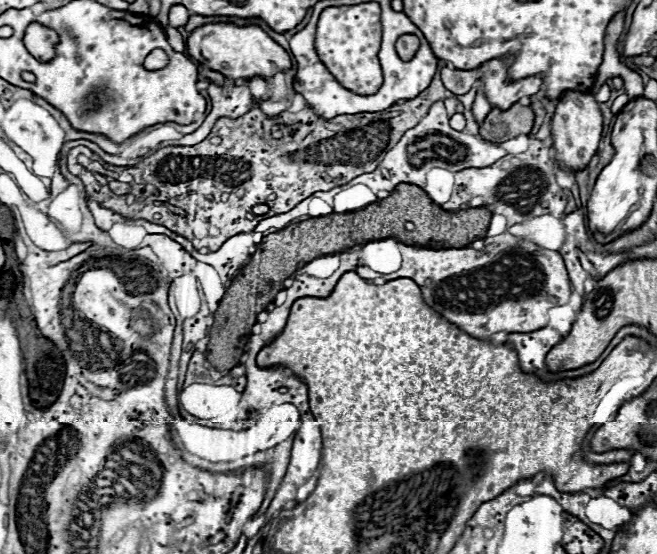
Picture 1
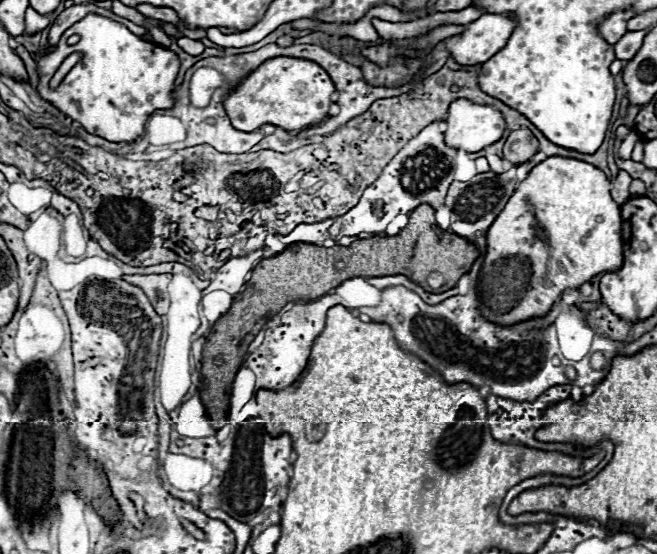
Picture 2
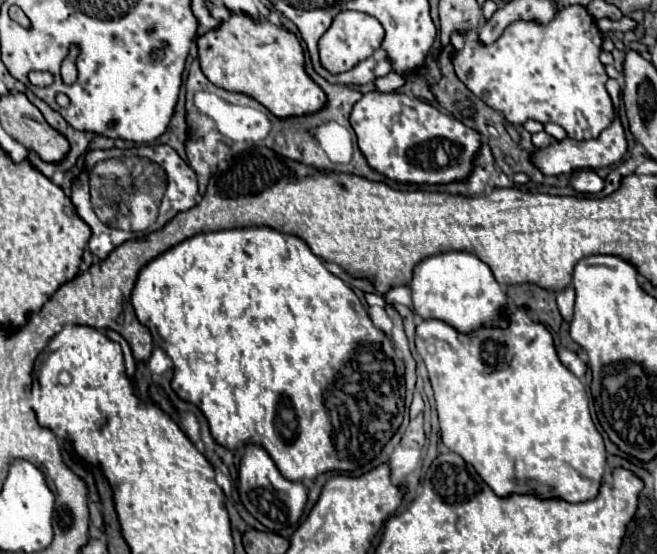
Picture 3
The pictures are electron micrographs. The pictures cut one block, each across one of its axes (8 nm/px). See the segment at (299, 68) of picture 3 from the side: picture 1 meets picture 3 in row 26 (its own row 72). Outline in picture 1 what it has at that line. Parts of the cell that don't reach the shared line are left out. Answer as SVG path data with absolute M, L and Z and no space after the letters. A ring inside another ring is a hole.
M206 24L206 26L196 28L190 34L186 42L186 50L202 66L214 72L220 72L232 80L238 80L238 78L250 80L254 76L272 78L274 74L292 68L290 54L258 26L240 28L236 24Z

